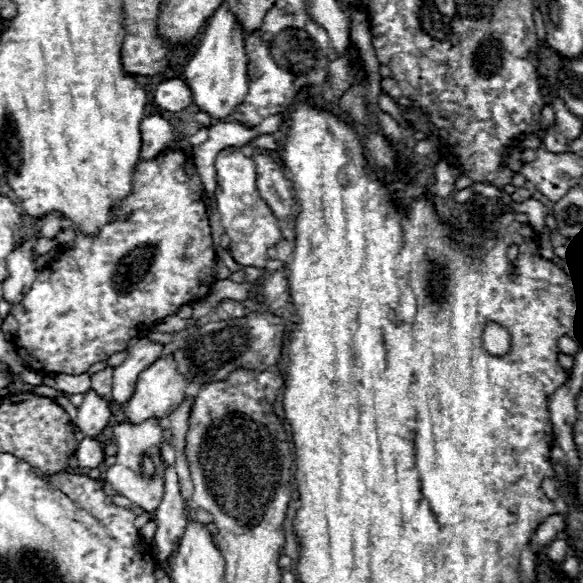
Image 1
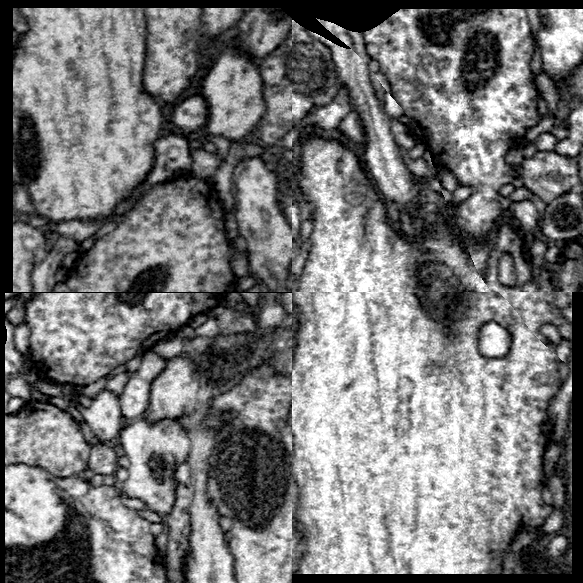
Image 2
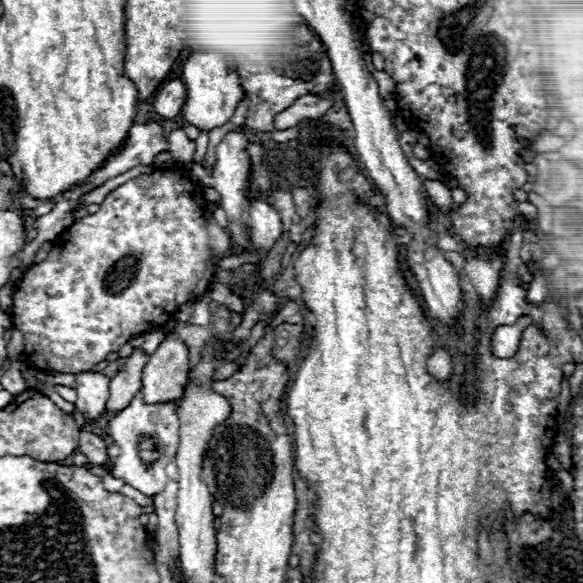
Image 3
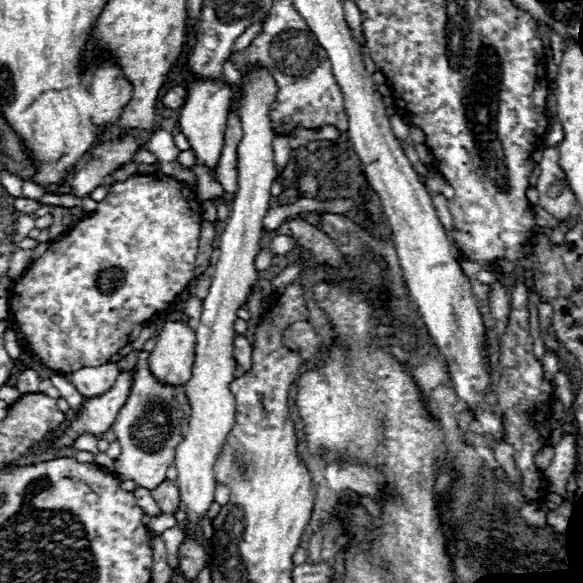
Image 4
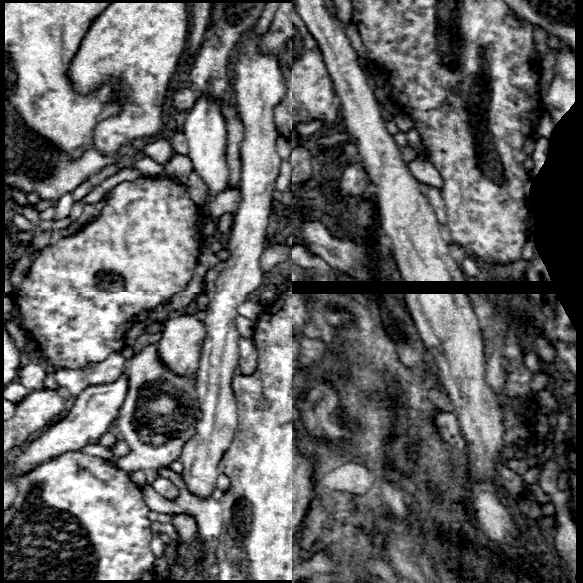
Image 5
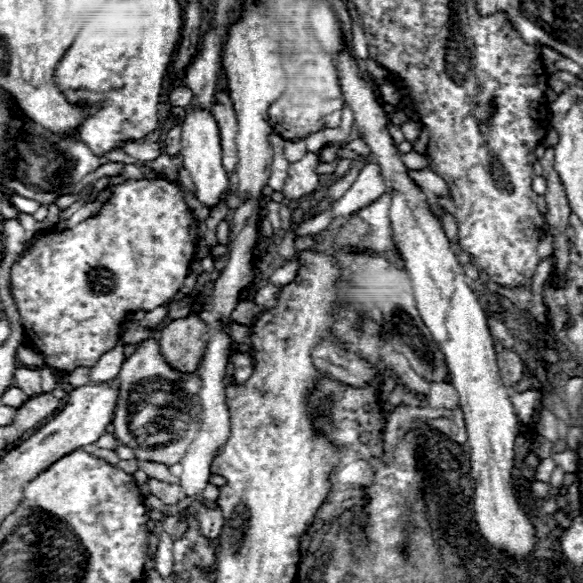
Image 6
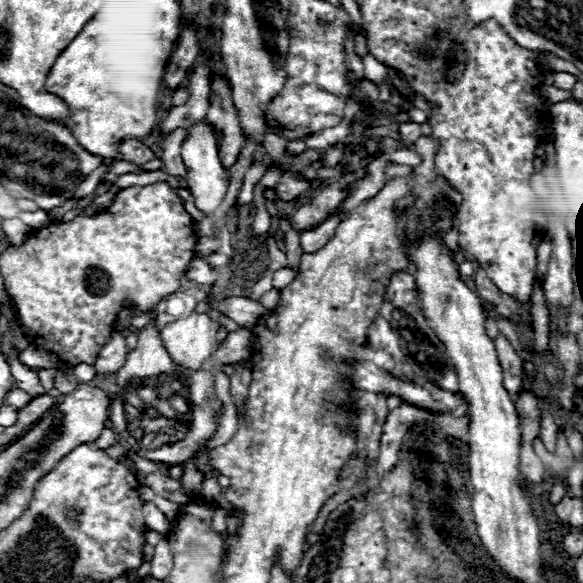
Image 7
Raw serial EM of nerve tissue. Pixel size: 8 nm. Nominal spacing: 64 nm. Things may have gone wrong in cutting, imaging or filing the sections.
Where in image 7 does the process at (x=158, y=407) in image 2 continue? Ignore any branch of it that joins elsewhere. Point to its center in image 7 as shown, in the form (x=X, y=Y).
(x=189, y=342)

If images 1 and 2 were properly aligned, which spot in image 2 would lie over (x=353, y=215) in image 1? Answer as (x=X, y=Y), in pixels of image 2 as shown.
(x=360, y=232)

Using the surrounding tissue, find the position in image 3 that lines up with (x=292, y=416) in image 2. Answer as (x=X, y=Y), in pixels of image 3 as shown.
(x=296, y=417)

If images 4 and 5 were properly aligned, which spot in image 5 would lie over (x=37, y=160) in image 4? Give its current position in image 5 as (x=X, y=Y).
(x=41, y=162)

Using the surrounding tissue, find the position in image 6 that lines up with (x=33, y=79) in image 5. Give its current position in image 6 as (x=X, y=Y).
(x=29, y=77)

